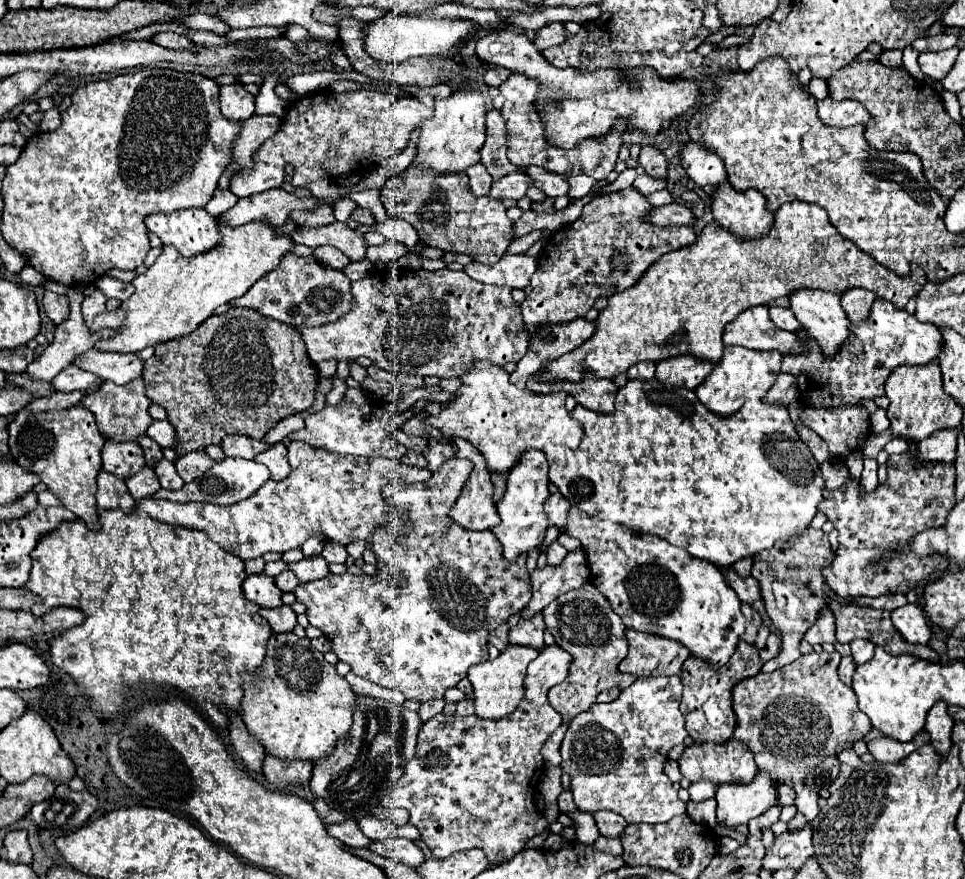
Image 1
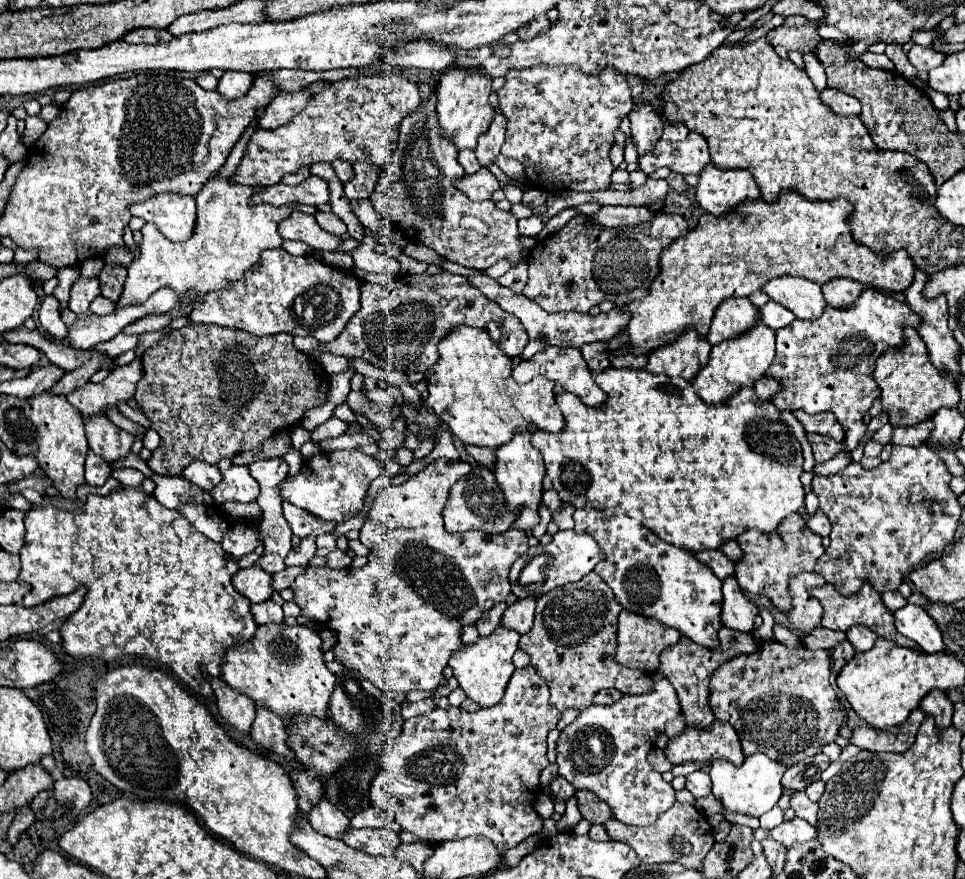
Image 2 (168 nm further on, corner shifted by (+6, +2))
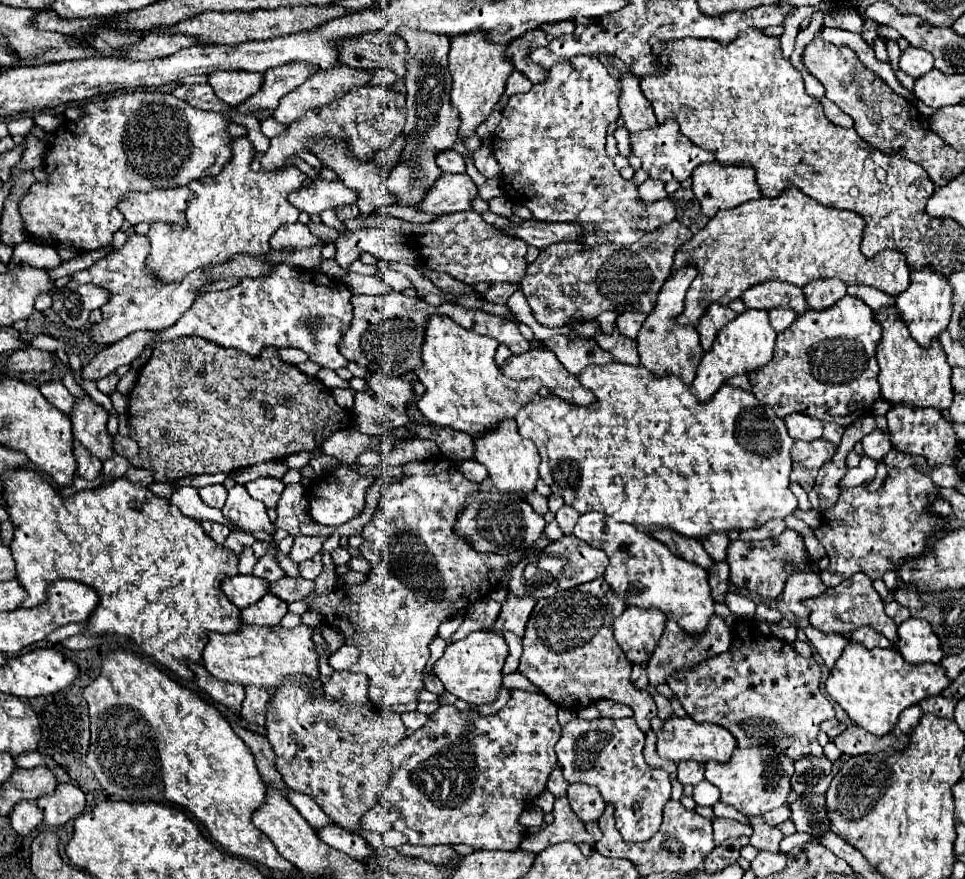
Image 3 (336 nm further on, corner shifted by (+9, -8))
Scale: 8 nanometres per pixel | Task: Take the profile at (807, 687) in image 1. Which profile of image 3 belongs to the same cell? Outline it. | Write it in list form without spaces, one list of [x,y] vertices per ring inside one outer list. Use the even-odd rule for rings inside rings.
[[[750,620],[738,622],[734,626],[734,642],[726,654],[700,662],[692,672],[680,672],[676,678],[668,678],[668,686],[678,696],[690,718],[700,724],[720,724],[738,740],[738,748],[780,746],[780,750],[796,762],[810,754],[810,744],[816,740],[820,724],[836,718],[832,702],[820,692],[820,666],[814,658],[802,658],[788,642],[778,640],[772,634],[760,636],[760,630]]]

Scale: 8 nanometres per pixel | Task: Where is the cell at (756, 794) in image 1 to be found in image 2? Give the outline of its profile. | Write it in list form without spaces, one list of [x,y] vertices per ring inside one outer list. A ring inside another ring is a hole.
[[[751,754],[745,756],[741,766],[735,766],[727,760],[715,760],[711,764],[711,780],[713,780],[713,796],[731,812],[741,812],[747,816],[761,816],[767,810],[771,810],[777,800],[783,794],[783,786],[781,786],[781,776],[785,774],[787,766],[771,760],[765,754]]]

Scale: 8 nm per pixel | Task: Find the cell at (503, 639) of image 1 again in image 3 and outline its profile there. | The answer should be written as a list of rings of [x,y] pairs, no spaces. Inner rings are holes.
[[[484,598],[484,600],[476,602],[476,604],[472,604],[472,610],[468,610],[464,622],[456,630],[456,634],[450,638],[450,642],[466,638],[466,634],[470,634],[470,632],[494,626],[498,614],[500,614],[500,604],[490,600],[490,598]]]

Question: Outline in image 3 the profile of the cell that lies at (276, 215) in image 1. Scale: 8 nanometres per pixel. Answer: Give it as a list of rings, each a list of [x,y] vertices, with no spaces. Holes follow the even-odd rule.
[[[314,180],[310,186],[290,194],[288,198],[300,212],[306,214],[322,214],[328,208],[338,208],[344,204],[356,202],[356,192],[346,188],[340,180],[328,182],[328,180]]]

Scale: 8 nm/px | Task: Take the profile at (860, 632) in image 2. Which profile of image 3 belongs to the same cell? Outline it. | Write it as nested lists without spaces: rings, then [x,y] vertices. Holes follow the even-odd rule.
[[[858,628],[856,632],[852,632],[852,636],[850,636],[850,642],[852,644],[862,644],[864,648],[876,648],[876,646],[880,646],[880,648],[890,648],[892,644],[882,636],[882,634],[878,634],[878,632],[874,632],[872,628]]]

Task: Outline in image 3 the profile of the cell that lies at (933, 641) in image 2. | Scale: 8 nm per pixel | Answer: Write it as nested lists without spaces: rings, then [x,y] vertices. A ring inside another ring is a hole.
[[[908,618],[898,626],[898,650],[910,664],[932,662],[938,664],[944,658],[940,642],[932,626],[918,618]]]

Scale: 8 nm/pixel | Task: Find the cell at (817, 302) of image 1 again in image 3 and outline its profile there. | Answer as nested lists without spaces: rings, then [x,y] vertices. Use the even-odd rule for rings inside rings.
[[[770,280],[748,288],[744,292],[744,304],[748,308],[764,308],[764,310],[776,306],[790,306],[798,316],[808,312],[808,302],[804,298],[802,288],[780,280]]]

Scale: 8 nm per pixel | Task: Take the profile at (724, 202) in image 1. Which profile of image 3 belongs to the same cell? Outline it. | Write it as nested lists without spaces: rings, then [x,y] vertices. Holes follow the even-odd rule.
[[[710,162],[710,164],[700,164],[694,174],[692,174],[692,190],[700,202],[702,212],[708,218],[714,218],[716,212],[720,210],[728,210],[728,208],[736,208],[748,200],[758,200],[760,188],[756,184],[754,178],[754,170],[748,166],[722,166],[718,162]]]

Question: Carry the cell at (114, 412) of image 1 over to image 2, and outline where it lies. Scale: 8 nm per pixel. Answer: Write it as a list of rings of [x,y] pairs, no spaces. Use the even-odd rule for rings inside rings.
[[[133,360],[127,366],[121,366],[99,382],[87,382],[83,388],[77,388],[67,394],[67,400],[87,418],[97,412],[105,412],[109,406],[117,406],[117,402],[125,402],[133,398],[135,386],[141,380],[141,360]]]

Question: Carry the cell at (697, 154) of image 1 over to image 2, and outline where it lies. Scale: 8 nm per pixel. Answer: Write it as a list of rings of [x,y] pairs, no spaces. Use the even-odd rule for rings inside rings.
[[[667,124],[653,152],[639,156],[639,168],[645,174],[657,168],[671,168],[677,174],[699,174],[711,162],[707,140],[679,124]]]

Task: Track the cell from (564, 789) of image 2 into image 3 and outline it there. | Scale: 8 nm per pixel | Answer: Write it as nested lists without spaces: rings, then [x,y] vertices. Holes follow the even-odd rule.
[[[556,768],[556,770],[550,774],[550,778],[548,778],[548,790],[552,792],[552,796],[554,796],[554,798],[562,798],[562,796],[566,796],[568,782],[564,780],[564,776],[562,776],[562,770],[560,770],[560,768]]]

